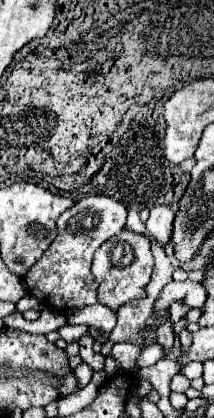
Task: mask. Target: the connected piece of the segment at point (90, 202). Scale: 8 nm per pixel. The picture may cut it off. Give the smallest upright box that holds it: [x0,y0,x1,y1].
[25,194,127,310]

